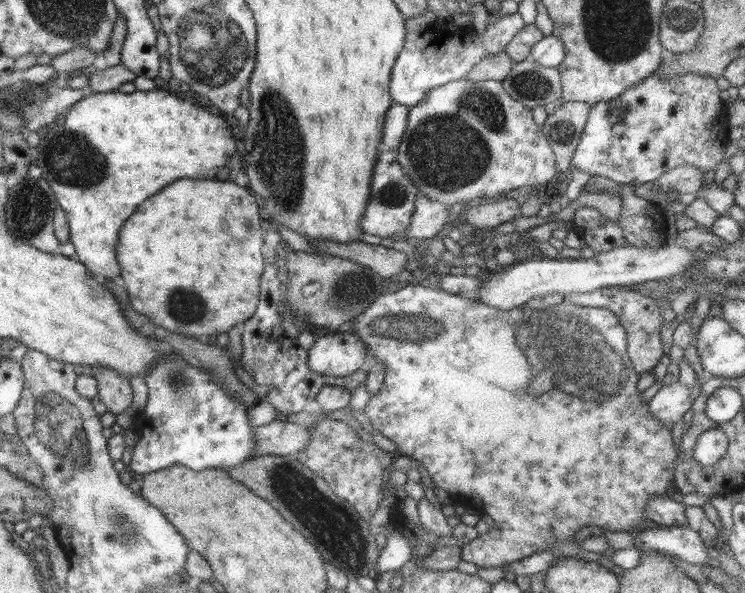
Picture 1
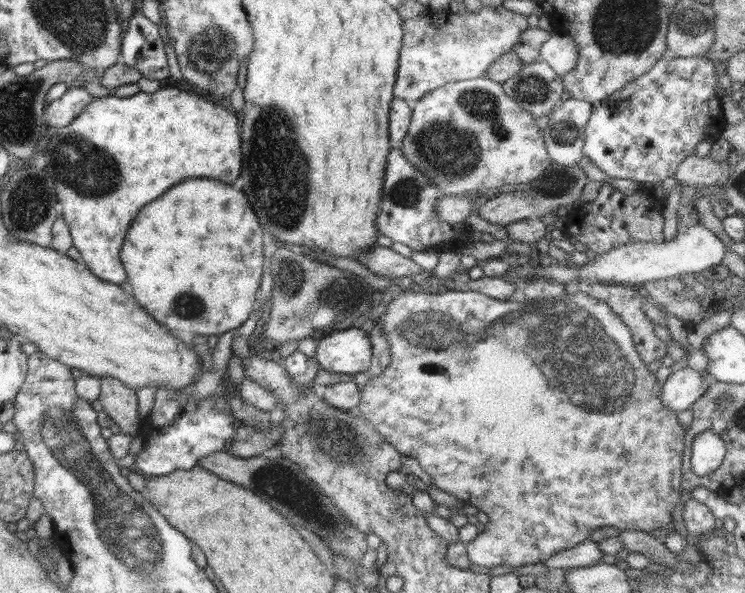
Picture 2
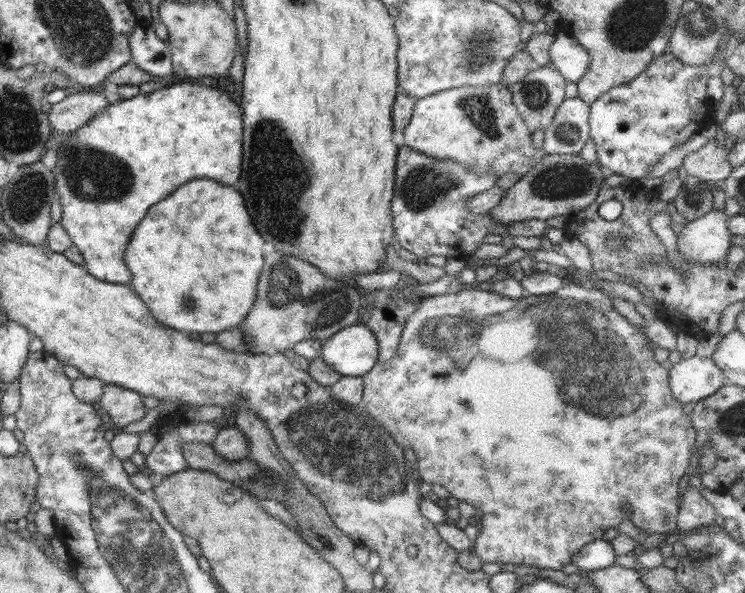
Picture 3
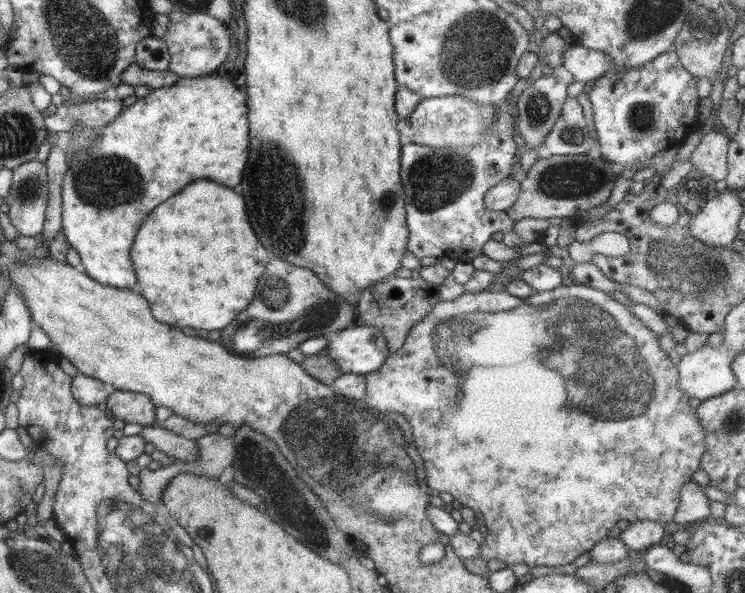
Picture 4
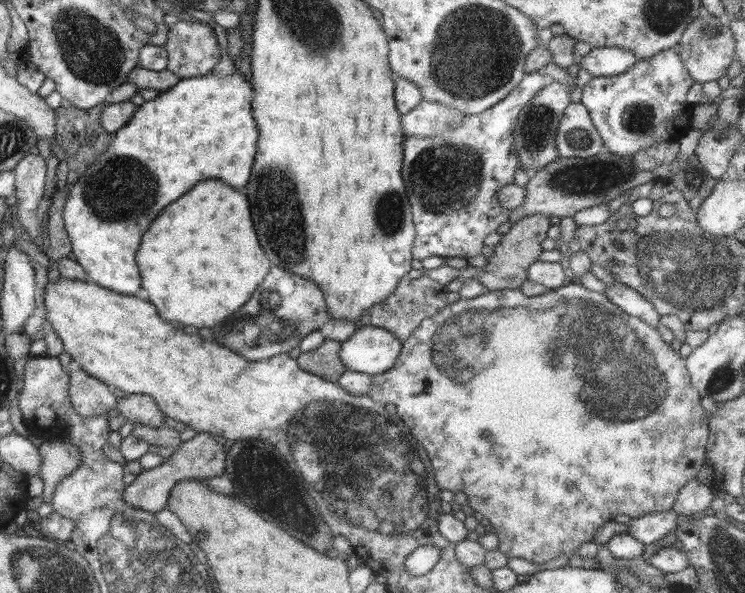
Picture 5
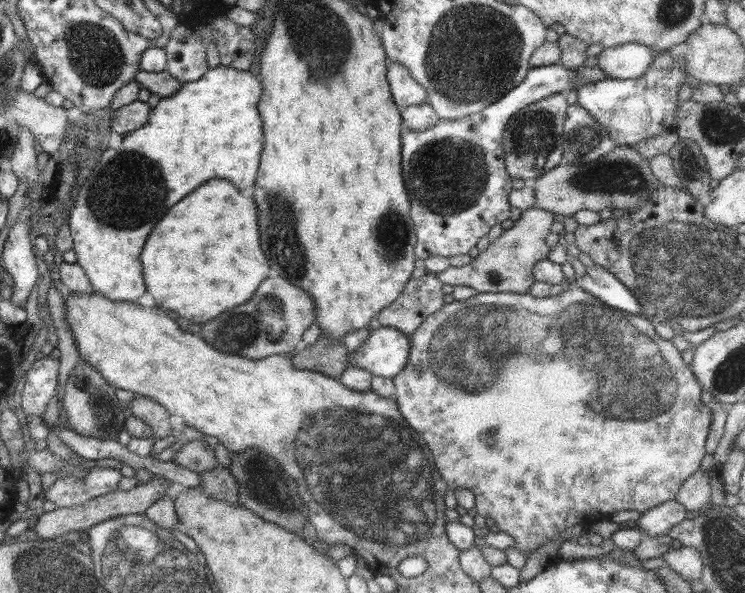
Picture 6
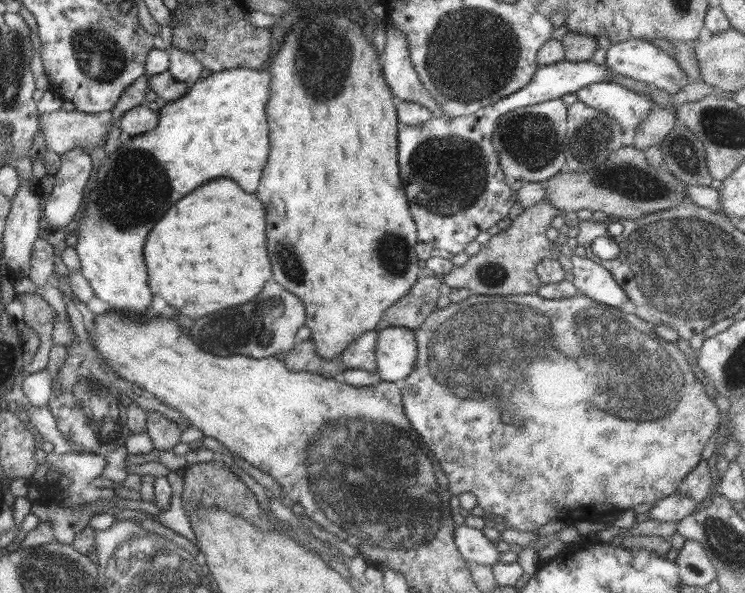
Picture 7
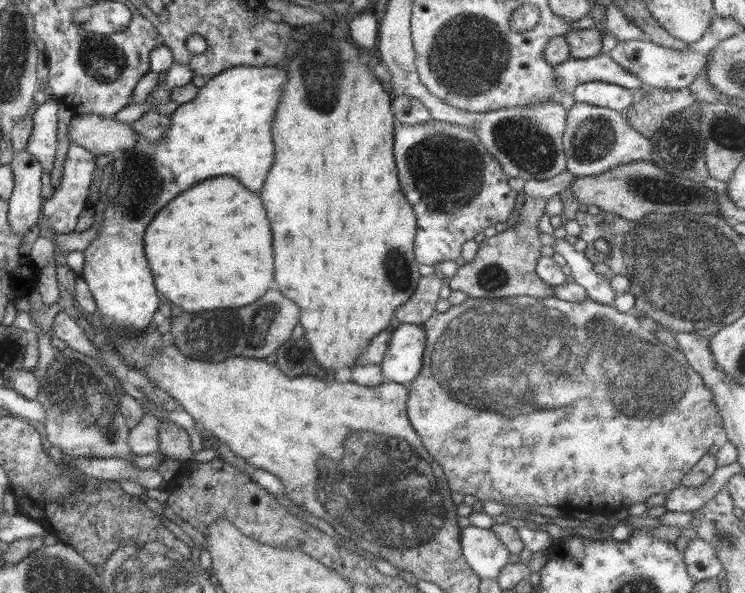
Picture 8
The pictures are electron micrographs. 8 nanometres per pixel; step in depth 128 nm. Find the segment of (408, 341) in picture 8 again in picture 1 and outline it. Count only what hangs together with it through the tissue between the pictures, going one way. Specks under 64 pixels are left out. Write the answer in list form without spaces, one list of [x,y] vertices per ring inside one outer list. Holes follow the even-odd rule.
[[[347,331],[323,336],[307,351],[307,367],[321,378],[346,377],[360,370],[365,350],[364,343]]]

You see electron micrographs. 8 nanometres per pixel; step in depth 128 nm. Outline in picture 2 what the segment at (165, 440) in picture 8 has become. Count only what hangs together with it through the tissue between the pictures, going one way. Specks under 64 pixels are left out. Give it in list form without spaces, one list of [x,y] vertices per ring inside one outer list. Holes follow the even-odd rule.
[[[109,376],[99,377],[100,392],[97,400],[102,411],[117,424],[121,433],[135,434],[140,428],[135,391],[120,380]]]

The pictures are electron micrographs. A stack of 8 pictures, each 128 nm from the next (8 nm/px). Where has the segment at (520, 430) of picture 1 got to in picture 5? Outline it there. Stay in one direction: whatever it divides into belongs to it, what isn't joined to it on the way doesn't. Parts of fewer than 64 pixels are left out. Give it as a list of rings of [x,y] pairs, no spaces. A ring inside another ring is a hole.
[[[575,284],[546,291],[540,296],[522,296],[518,290],[509,288],[508,291],[485,291],[471,299],[459,299],[447,304],[434,316],[424,318],[409,339],[402,343],[393,366],[387,372],[371,376],[367,395],[376,404],[392,404],[395,407],[396,416],[403,420],[415,440],[425,448],[435,470],[437,486],[449,492],[463,492],[466,504],[475,515],[489,521],[497,535],[498,546],[495,550],[509,558],[518,557],[523,562],[541,564],[559,555],[567,555],[567,558],[577,555],[579,545],[593,542],[597,528],[607,520],[613,520],[617,514],[634,519],[671,509],[680,487],[694,480],[705,461],[710,416],[699,405],[701,396],[689,385],[689,375],[683,364],[684,360],[671,350],[670,344],[661,340],[655,328],[628,316],[603,294],[590,292]]]

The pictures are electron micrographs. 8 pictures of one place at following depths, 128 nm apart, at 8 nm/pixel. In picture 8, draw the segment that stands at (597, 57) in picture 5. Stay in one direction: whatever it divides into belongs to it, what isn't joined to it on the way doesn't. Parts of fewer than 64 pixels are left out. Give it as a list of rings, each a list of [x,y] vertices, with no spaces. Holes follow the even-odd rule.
[[[647,38],[618,41],[607,55],[611,57],[615,64],[635,76],[643,86],[649,85],[652,88],[661,90],[688,88],[689,84],[701,72],[705,72],[705,64],[707,64],[707,52],[705,51],[695,51],[689,46],[681,50],[657,46]]]

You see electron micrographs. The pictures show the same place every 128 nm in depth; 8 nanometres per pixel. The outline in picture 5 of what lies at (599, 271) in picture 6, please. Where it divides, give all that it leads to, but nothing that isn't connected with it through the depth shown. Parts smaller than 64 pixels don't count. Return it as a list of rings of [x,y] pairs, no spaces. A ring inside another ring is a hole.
[[[622,283],[609,284],[603,290],[603,295],[622,312],[642,320],[649,326],[659,319],[653,311],[653,306],[644,297]]]

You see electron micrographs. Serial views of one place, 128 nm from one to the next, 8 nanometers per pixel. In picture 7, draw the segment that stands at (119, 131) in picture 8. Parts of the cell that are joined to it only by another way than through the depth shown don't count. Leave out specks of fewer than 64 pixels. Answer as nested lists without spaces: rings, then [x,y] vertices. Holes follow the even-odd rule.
[[[61,109],[37,114],[37,124],[47,150],[58,155],[72,148],[99,148],[111,128],[92,114]]]

